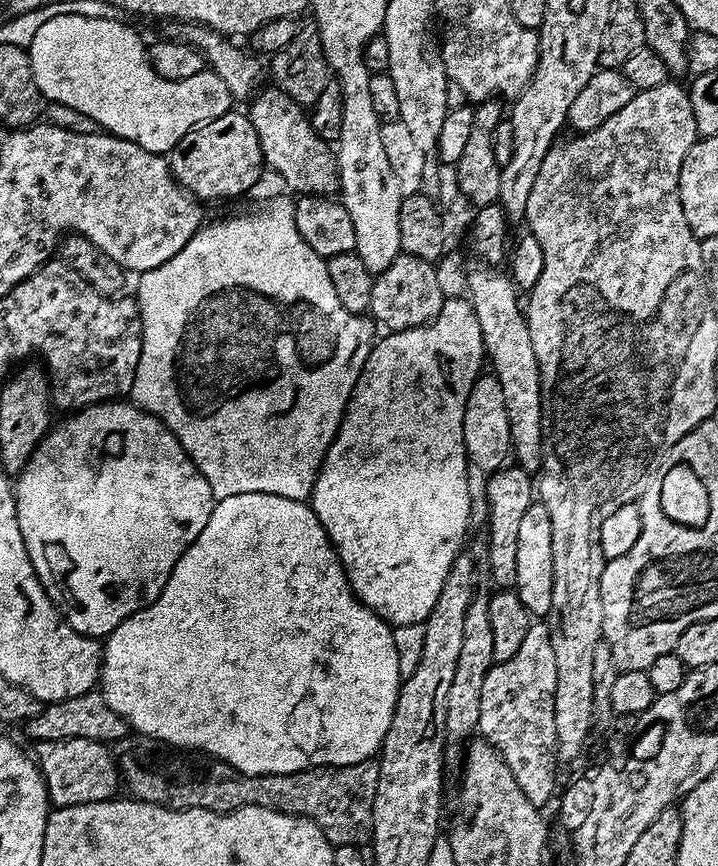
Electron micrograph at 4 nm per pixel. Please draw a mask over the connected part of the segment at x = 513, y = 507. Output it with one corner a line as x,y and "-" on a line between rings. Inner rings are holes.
501,466
488,480
488,576
500,590
515,589
518,578
518,529
526,510
534,503
534,480
519,466

